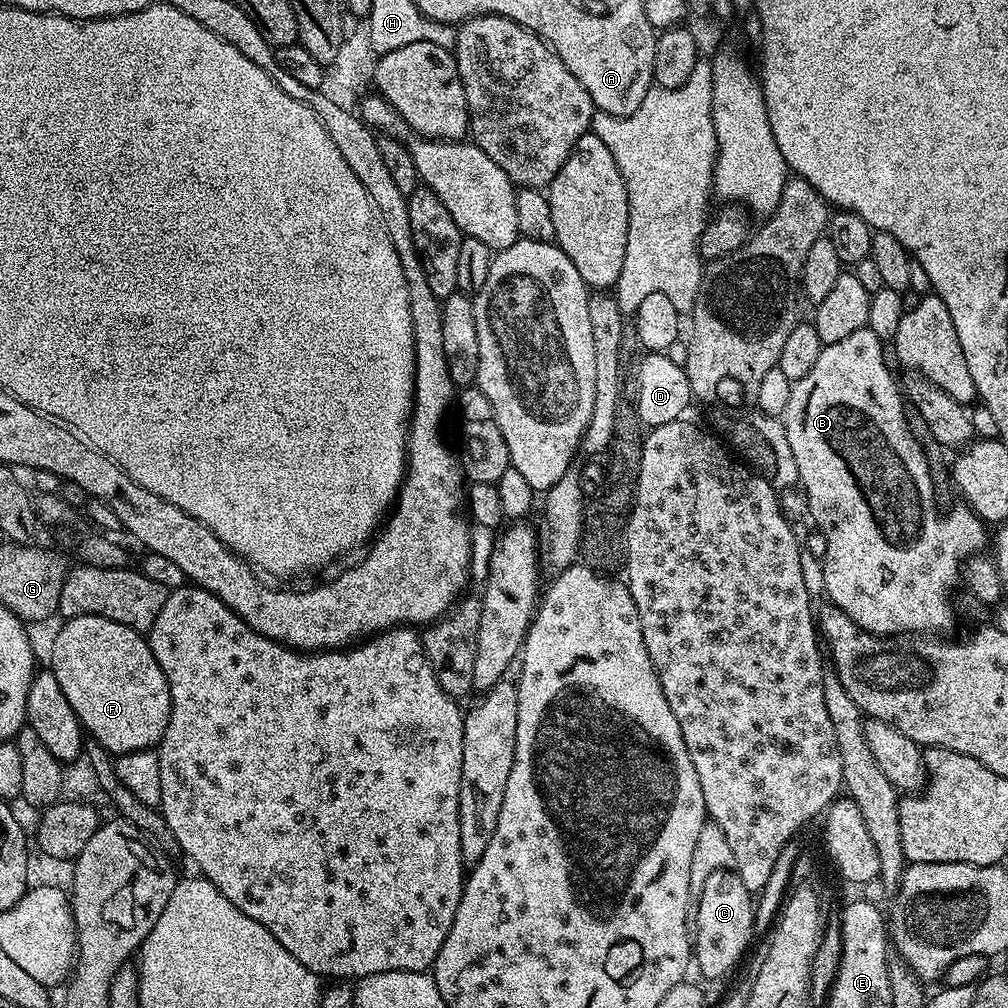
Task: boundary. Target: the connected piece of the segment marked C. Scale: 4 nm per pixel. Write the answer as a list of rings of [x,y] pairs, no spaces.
[[[734,870],[715,872],[706,878],[694,908],[694,964],[704,976],[724,976],[740,960],[752,940],[753,893],[742,886]]]

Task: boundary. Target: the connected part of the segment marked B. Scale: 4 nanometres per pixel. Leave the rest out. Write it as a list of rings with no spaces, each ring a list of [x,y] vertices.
[[[867,327],[854,330],[842,342],[826,344],[822,354],[818,354],[818,362],[810,369],[806,378],[795,381],[792,385],[789,405],[786,406],[782,419],[784,429],[790,440],[790,447],[794,452],[800,475],[799,487],[808,498],[807,515],[816,524],[815,527],[826,538],[826,554],[822,558],[825,572],[825,588],[827,599],[836,607],[842,609],[846,618],[850,618],[862,630],[875,636],[900,636],[904,632],[913,634],[948,634],[955,622],[956,616],[952,613],[952,591],[956,584],[961,583],[962,569],[970,556],[983,553],[990,540],[990,532],[985,521],[981,520],[971,508],[959,506],[949,512],[940,513],[936,509],[936,488],[932,485],[932,468],[920,449],[914,433],[908,429],[908,420],[904,417],[906,400],[898,387],[898,380],[892,377],[888,364],[884,361],[885,345]]]

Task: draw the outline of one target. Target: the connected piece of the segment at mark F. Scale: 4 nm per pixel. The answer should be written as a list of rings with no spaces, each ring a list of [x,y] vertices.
[[[73,616],[63,623],[60,633],[52,640],[50,671],[58,678],[58,686],[66,694],[68,705],[76,711],[83,731],[85,728],[95,743],[113,754],[155,749],[166,734],[172,699],[166,674],[162,674],[162,666],[158,666],[147,639],[127,624],[104,616]]]

